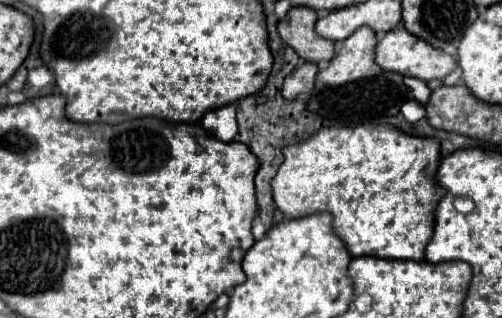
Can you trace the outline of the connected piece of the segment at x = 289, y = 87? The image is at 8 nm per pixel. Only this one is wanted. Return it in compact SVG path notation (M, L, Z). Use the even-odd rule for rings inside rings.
M302 63L298 69L294 69L282 85L282 97L284 99L296 99L302 93L310 93L314 87L318 67L314 63Z

